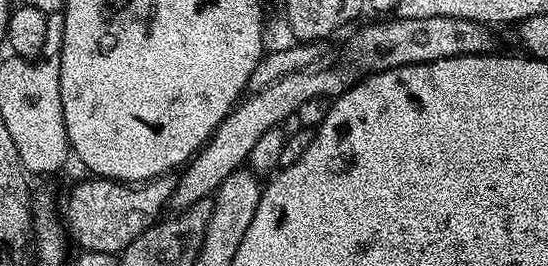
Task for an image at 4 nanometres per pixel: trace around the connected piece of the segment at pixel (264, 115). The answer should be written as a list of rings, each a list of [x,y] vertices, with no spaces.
[[[386,18],[383,24],[366,24],[350,40],[350,45],[346,48],[346,68],[326,68],[319,66],[308,72],[297,72],[288,74],[288,78],[280,78],[280,82],[272,82],[272,86],[264,86],[264,90],[259,92],[250,92],[241,102],[235,104],[234,109],[222,119],[220,126],[210,136],[210,141],[196,153],[194,159],[189,161],[181,169],[177,177],[174,193],[170,199],[171,205],[175,209],[181,210],[192,206],[200,200],[213,197],[218,187],[232,174],[237,168],[243,167],[249,161],[252,154],[252,146],[268,130],[281,126],[284,118],[297,114],[300,105],[308,102],[308,98],[337,98],[359,79],[360,74],[369,74],[372,72],[384,72],[387,68],[403,68],[405,64],[427,64],[433,60],[443,60],[453,56],[480,56],[490,54],[495,51],[494,36],[489,27],[485,24],[477,24],[464,18],[408,18],[400,20],[397,18]]]

